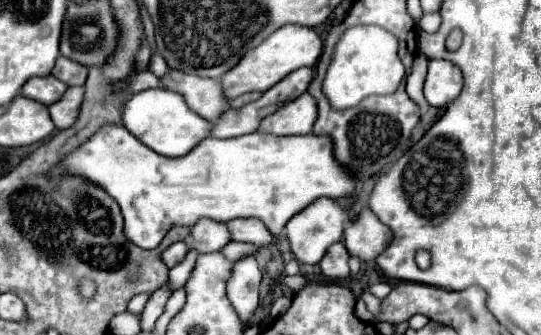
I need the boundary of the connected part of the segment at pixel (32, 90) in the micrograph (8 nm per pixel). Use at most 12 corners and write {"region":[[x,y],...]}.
{"region":[[38,76],[24,84],[22,94],[54,104],[68,86],[54,76]]}

